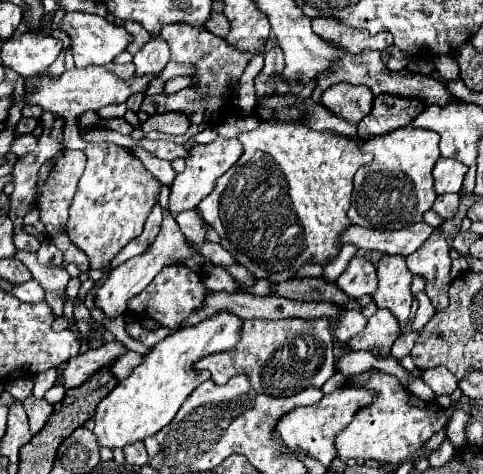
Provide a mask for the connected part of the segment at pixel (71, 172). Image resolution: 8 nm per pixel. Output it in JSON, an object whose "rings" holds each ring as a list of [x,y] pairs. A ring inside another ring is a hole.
{"rings":[[[59,150],[59,154],[55,154],[55,158],[47,160],[41,170],[39,170],[39,178],[37,178],[37,194],[35,194],[35,204],[39,208],[41,214],[41,222],[47,228],[47,236],[49,240],[63,252],[63,260],[65,262],[73,262],[77,264],[77,268],[81,272],[89,270],[89,258],[83,254],[83,250],[79,250],[77,246],[71,244],[71,240],[67,238],[65,226],[67,226],[67,218],[69,218],[69,208],[71,208],[71,198],[75,196],[75,188],[77,188],[77,180],[81,178],[85,170],[85,152],[83,150]]]}

